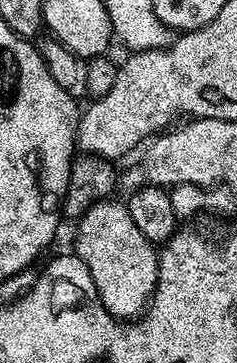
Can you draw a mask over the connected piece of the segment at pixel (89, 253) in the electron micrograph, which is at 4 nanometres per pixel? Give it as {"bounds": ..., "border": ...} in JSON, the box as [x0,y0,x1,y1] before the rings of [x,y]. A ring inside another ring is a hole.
{"bounds":[76,202,159,321],"border":[[[110,202],[93,203],[83,213],[81,219],[77,220],[78,248],[76,248],[76,254],[84,261],[84,265],[88,265],[88,273],[92,273],[92,281],[96,285],[98,296],[106,312],[119,321],[130,321],[145,312],[146,304],[154,296],[154,287],[158,283],[159,252],[155,244],[148,242],[144,233],[136,229],[136,224],[132,222],[125,202]]]}

